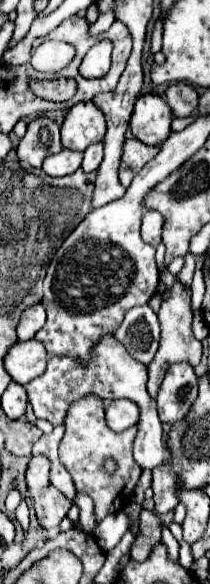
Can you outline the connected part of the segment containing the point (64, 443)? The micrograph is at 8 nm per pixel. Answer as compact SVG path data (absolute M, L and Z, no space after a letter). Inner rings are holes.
M85 395L85 397L77 399L67 411L65 435L59 443L59 461L73 477L75 489L93 499L97 521L103 519L111 511L119 511L131 499L125 495L131 495L131 491L141 475L141 467L135 463L133 453L131 453L135 431L137 429L131 427L123 433L113 433L106 424L103 400L95 395ZM105 457L113 457L119 463L119 467L113 475L103 473L101 465L103 465Z

